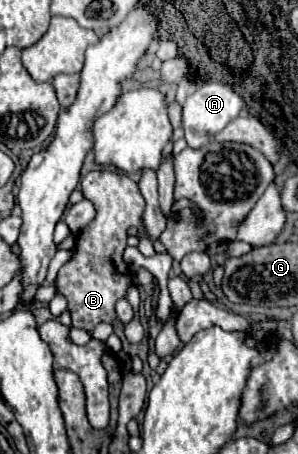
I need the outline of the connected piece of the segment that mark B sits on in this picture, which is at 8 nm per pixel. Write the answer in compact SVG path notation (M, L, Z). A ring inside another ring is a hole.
M94 169L90 171L84 179L82 179L82 193L88 201L94 203L96 207L96 217L94 221L78 235L76 239L76 247L72 249L72 257L70 261L66 261L56 277L56 291L60 295L64 295L68 299L68 311L72 315L72 327L76 329L84 329L92 335L94 327L100 321L106 323L114 323L116 319L116 301L124 299L128 289L134 285L132 281L132 273L128 269L128 265L122 259L122 253L126 249L126 239L128 239L128 229L136 227L138 235L146 235L142 233L142 209L144 209L144 197L140 195L136 181L130 179L126 173L118 173L118 171L110 171L110 169Z

